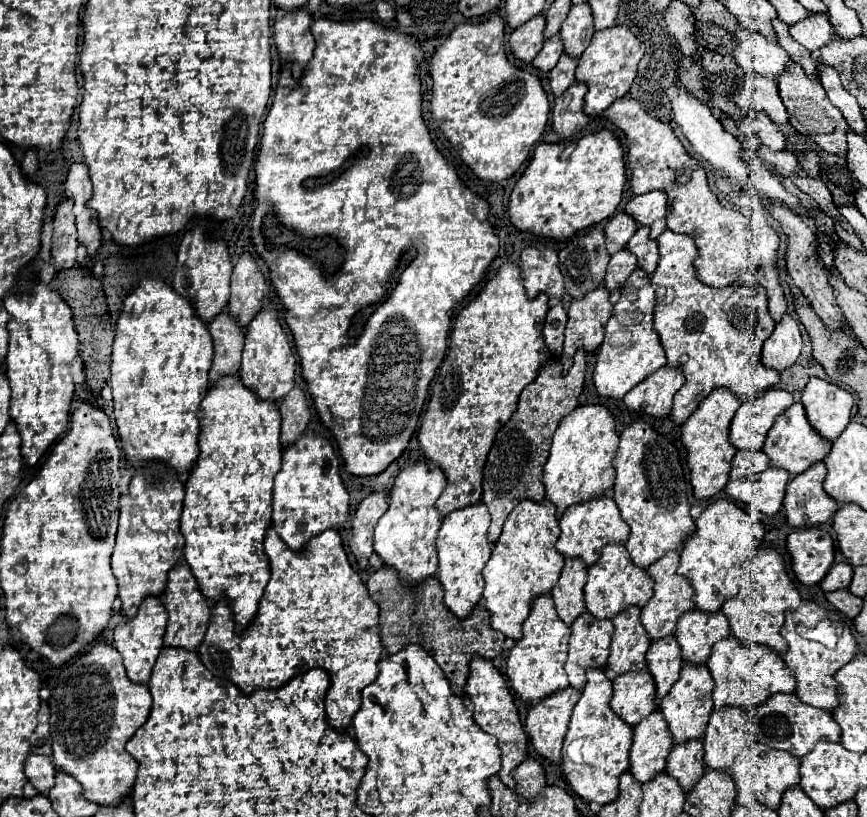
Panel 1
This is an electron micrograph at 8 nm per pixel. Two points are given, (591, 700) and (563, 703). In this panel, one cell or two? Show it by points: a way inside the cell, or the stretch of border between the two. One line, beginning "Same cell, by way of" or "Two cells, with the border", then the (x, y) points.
Two cells, with the border (560, 767), (562, 766), (561, 750), (564, 737), (568, 732), (570, 719), (576, 703), (580, 700), (581, 692)

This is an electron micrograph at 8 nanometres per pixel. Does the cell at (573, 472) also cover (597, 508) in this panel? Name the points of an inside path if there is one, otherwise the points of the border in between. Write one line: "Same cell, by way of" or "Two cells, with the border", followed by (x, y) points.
Two cells, with the border (559, 520), (570, 507), (582, 503), (587, 503), (592, 499), (597, 499), (598, 497), (605, 495)

